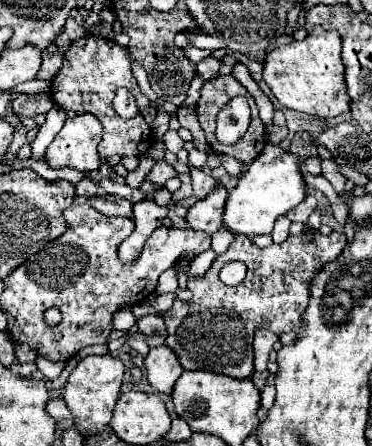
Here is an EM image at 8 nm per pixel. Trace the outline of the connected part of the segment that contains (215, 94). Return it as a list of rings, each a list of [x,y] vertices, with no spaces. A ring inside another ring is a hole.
[[[219,75],[213,81],[207,81],[201,89],[201,101],[197,103],[197,119],[201,123],[201,129],[205,131],[205,137],[213,151],[219,151],[219,141],[215,139],[215,117],[219,109],[223,107],[223,99],[245,95],[251,105],[251,121],[261,121],[257,115],[257,107],[253,97],[247,93],[247,89],[233,77],[233,75]]]

